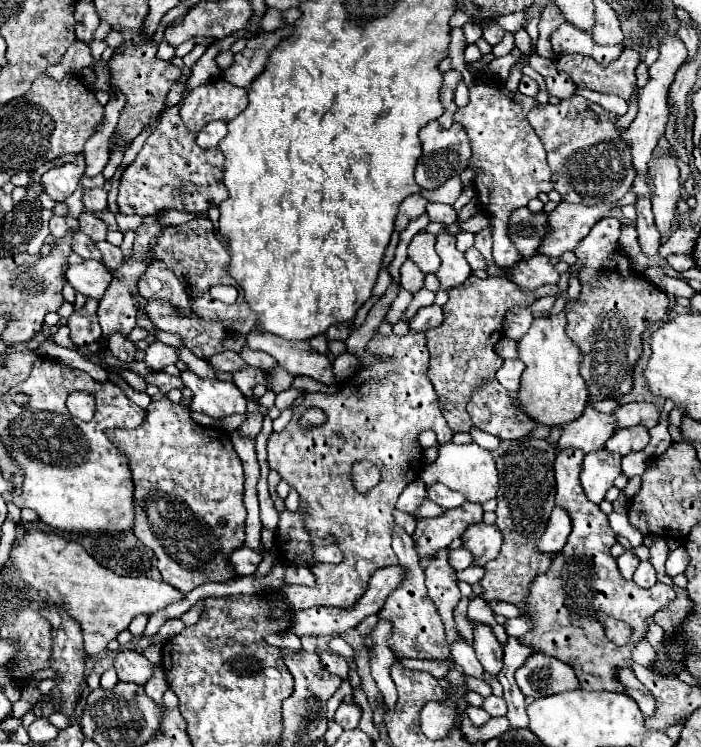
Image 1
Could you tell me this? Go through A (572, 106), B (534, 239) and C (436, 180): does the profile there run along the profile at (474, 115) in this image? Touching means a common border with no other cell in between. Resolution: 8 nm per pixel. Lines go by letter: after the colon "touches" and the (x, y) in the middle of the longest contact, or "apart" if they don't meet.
A: touches (541, 143)
B: touches (508, 233)
C: touches (468, 140)

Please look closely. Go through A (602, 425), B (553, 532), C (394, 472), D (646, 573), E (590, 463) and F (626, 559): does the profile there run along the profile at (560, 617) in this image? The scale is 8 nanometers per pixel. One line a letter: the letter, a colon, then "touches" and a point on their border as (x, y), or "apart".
A: touches (573, 448)
B: touches (571, 527)
C: apart
D: touches (643, 587)
E: touches (582, 485)
F: touches (621, 573)

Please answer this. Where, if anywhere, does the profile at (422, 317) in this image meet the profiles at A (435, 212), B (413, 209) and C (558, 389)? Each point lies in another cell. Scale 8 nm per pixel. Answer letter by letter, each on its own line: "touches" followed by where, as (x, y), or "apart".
A: apart
B: apart
C: apart

